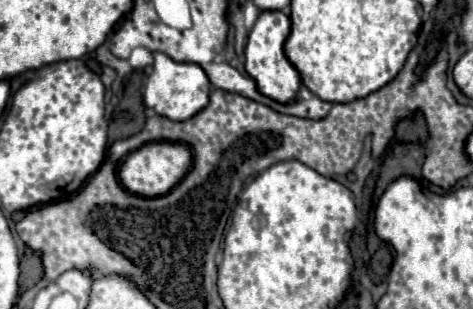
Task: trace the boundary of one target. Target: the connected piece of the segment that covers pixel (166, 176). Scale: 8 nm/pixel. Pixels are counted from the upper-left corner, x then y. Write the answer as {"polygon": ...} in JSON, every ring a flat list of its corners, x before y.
{"polygon":[[150,142,138,148,136,152,128,154,128,158,122,162,118,176,124,188,128,188,134,194,142,196,162,196,168,190,172,190,182,176,186,174,190,166,190,150,184,144,176,142]]}

